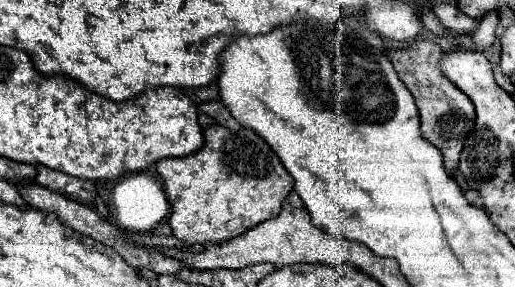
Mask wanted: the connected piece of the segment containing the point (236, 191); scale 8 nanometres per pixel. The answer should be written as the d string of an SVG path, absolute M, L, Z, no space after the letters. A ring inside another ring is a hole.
M212 125L206 131L206 145L192 153L190 157L180 159L162 159L156 163L156 171L164 181L164 191L170 201L170 217L168 223L172 233L182 243L222 243L226 239L238 237L246 233L250 227L276 217L280 213L282 201L294 187L294 179L288 175L284 165L272 147L252 129L230 131L220 125Z

